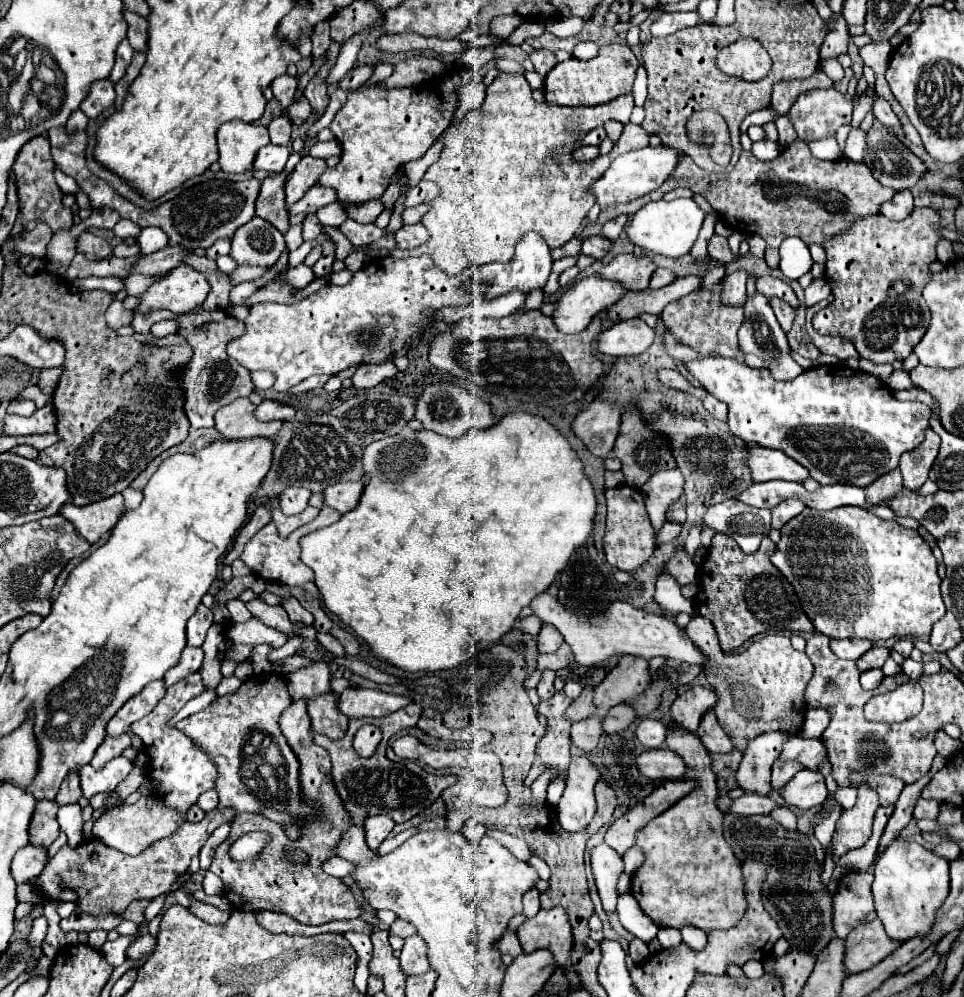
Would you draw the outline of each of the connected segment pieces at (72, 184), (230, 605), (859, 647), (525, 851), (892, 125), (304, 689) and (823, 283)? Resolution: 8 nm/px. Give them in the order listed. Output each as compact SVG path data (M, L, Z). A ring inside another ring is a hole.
M56 169L56 183L58 183L58 187L60 187L64 193L68 193L68 195L76 195L76 193L80 191L80 185L78 185L72 177L64 175L60 169Z
M239 599L228 601L226 606L230 612L230 617L232 621L244 622L252 616L251 613L248 611L245 603L243 603Z
M832 639L830 647L832 647L832 651L834 651L840 659L852 659L852 661L856 661L856 659L860 659L866 651L872 649L872 643L866 641L866 639L858 639L858 641L848 641L848 639L838 639L838 641L836 641L836 639Z
M486 831L486 835L496 839L498 843L502 843L504 847L508 847L512 851L512 855L520 861L528 861L532 857L532 851L530 851L528 843L518 839L518 837L512 837L512 835L506 835L506 833L500 833L500 831Z
M876 97L876 99L874 99L874 107L872 107L872 111L874 111L874 117L876 117L882 125L886 125L888 129L892 129L892 131L902 129L902 123L900 123L898 115L892 111L892 107L890 107L890 103L888 103L886 99Z
M316 661L310 667L288 673L286 681L288 681L290 697L296 701L298 699L308 701L312 697L332 691L330 689L330 669L328 669L328 663L324 661Z
M814 279L806 289L804 289L804 297L806 297L806 305L814 305L822 299L828 299L830 297L830 285L826 279Z

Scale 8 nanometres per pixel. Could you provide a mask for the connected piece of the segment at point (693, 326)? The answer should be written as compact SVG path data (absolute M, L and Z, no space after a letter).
M716 285L712 291L702 287L696 293L690 293L688 297L672 301L662 311L662 321L678 343L692 347L698 353L720 353L726 357L736 357L738 353L742 353L736 333L742 325L744 309L722 307L720 305L720 289L722 289L722 285Z

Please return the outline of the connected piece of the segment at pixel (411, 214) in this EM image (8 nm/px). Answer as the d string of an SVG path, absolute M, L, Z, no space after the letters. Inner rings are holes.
M426 203L426 207L418 205L418 207L412 207L412 209L404 209L402 219L404 219L404 223L418 223L426 215L426 211L428 211L428 203Z

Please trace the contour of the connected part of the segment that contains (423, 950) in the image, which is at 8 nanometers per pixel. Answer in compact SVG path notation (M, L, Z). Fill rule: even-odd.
M412 935L404 941L404 949L402 949L402 955L400 955L400 969L408 977L424 975L426 971L430 971L428 947L426 947L422 937Z

